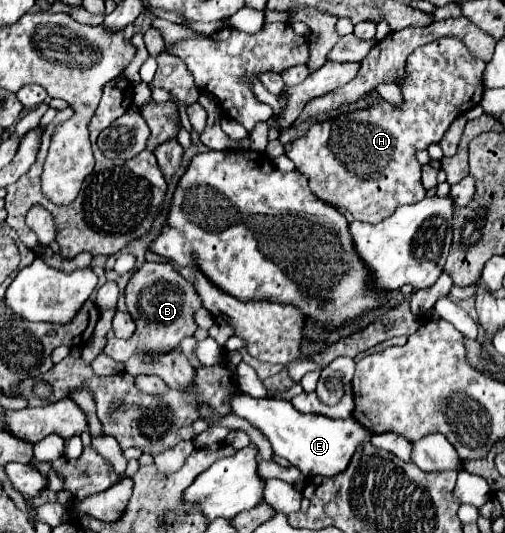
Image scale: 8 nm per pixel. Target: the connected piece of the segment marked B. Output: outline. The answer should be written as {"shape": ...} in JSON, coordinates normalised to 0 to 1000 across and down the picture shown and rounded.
{"shape":[[[285,493],[250,535],[250,580],[269,602],[269,621],[257,636],[214,636],[206,659],[226,677],[250,677],[261,666],[341,662],[364,632],[380,632],[392,617],[384,587],[396,580],[396,553],[345,505],[341,493]]]}

